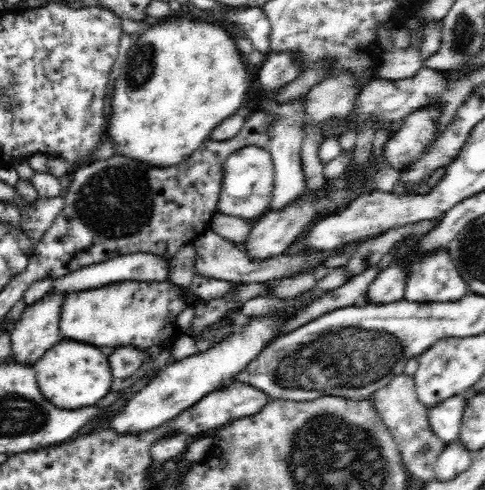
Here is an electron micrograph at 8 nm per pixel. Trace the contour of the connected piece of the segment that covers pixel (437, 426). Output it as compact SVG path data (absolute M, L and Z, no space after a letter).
M460 394L450 396L444 402L429 408L430 429L445 445L454 444L455 441L458 441L466 403L467 401Z

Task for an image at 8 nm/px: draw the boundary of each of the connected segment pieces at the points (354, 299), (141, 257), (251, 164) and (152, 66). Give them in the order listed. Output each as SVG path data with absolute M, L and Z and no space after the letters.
M374 263L373 265L366 267L364 272L350 277L346 284L324 293L320 297L320 300L314 299L314 302L312 302L306 310L302 310L296 318L292 318L292 320L282 328L282 334L302 326L331 310L360 304L368 285L371 282L374 282L374 279L380 271L380 265Z
M126 254L126 256L118 256L112 258L112 260L100 262L100 264L82 267L82 270L78 270L78 272L66 274L66 276L62 276L62 278L53 281L52 289L56 289L56 291L72 292L96 288L123 280L165 281L168 279L166 275L166 264L168 262L168 258L158 258L153 254Z
M244 146L226 158L222 172L222 184L216 213L235 216L254 223L268 212L274 190L275 166L271 152L260 146Z
M169 16L159 21L154 20L142 34L139 34L132 40L132 45L128 49L128 52L126 52L126 57L127 60L123 64L123 69L118 78L115 79L111 92L110 108L108 108L107 140L114 141L116 154L124 154L130 158L159 167L176 164L184 160L187 156L190 156L190 154L207 139L206 136L209 136L210 131L214 130L215 126L218 126L224 118L232 116L242 108L242 104L244 104L244 100L246 100L246 92L250 90L250 82L253 81L246 67L247 58L244 57L238 49L238 44L236 43L233 32L228 31L228 28L222 28L218 23L210 23L210 21L202 19Z

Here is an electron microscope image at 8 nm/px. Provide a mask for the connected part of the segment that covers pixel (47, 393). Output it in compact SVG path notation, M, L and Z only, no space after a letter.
M63 338L58 344L48 349L34 364L38 386L44 397L62 410L78 410L86 406L95 406L112 388L113 374L108 356L102 354L100 347L85 342L76 342Z

